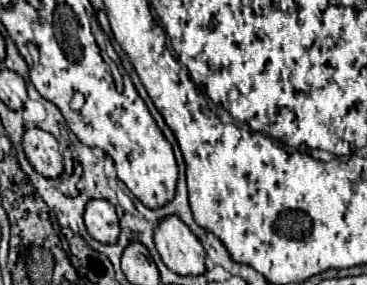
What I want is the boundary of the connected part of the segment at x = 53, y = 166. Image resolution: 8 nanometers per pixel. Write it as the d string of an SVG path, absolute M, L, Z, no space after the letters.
M26 130L24 134L24 152L34 170L50 180L56 180L64 172L62 154L58 148L58 142L52 134L44 130Z

